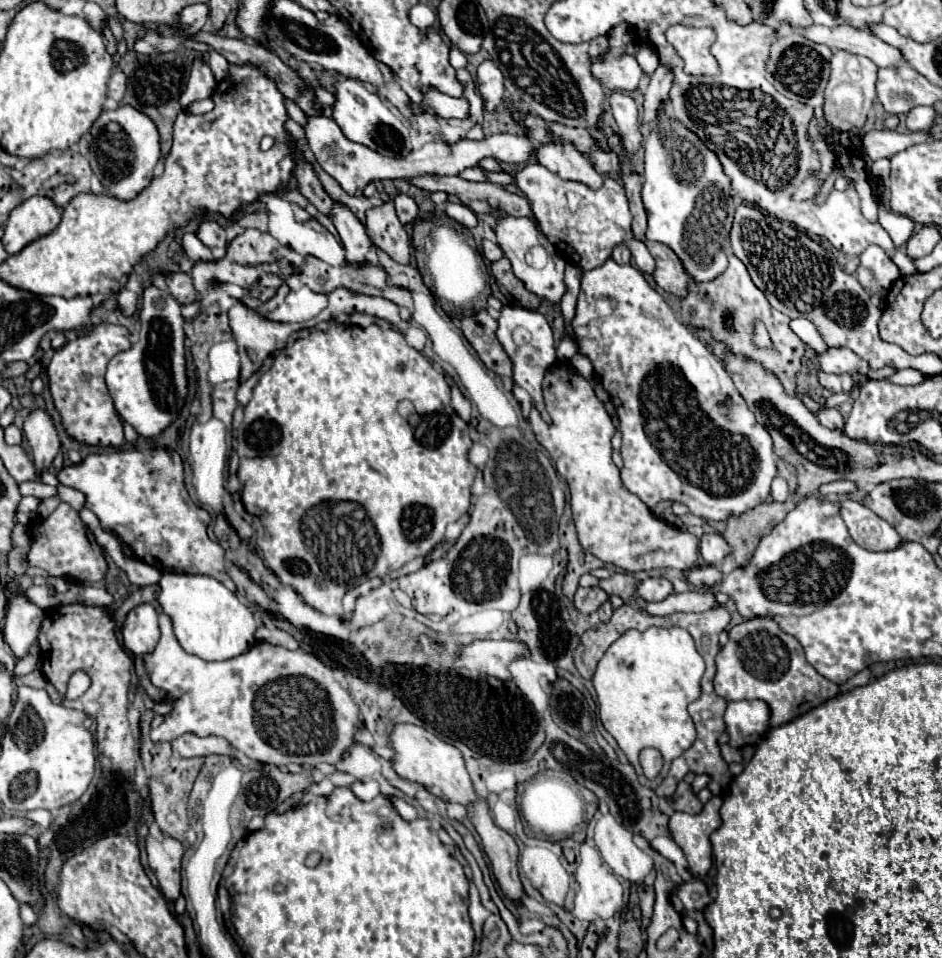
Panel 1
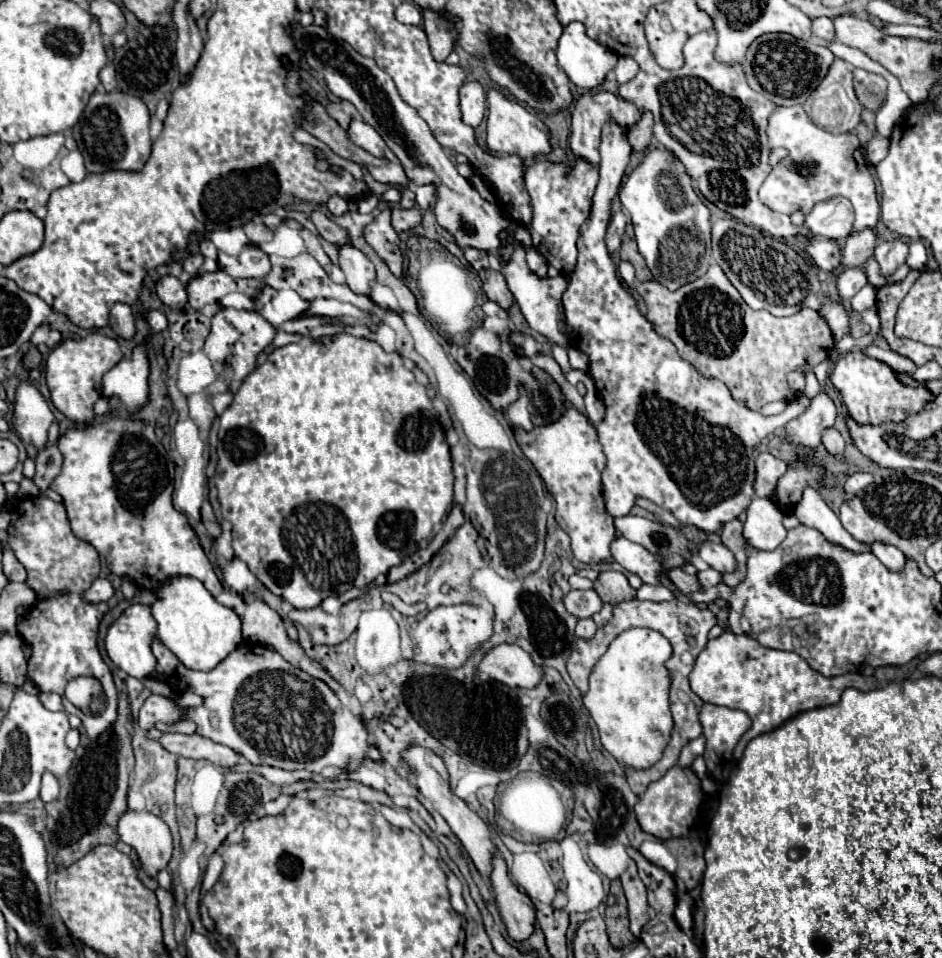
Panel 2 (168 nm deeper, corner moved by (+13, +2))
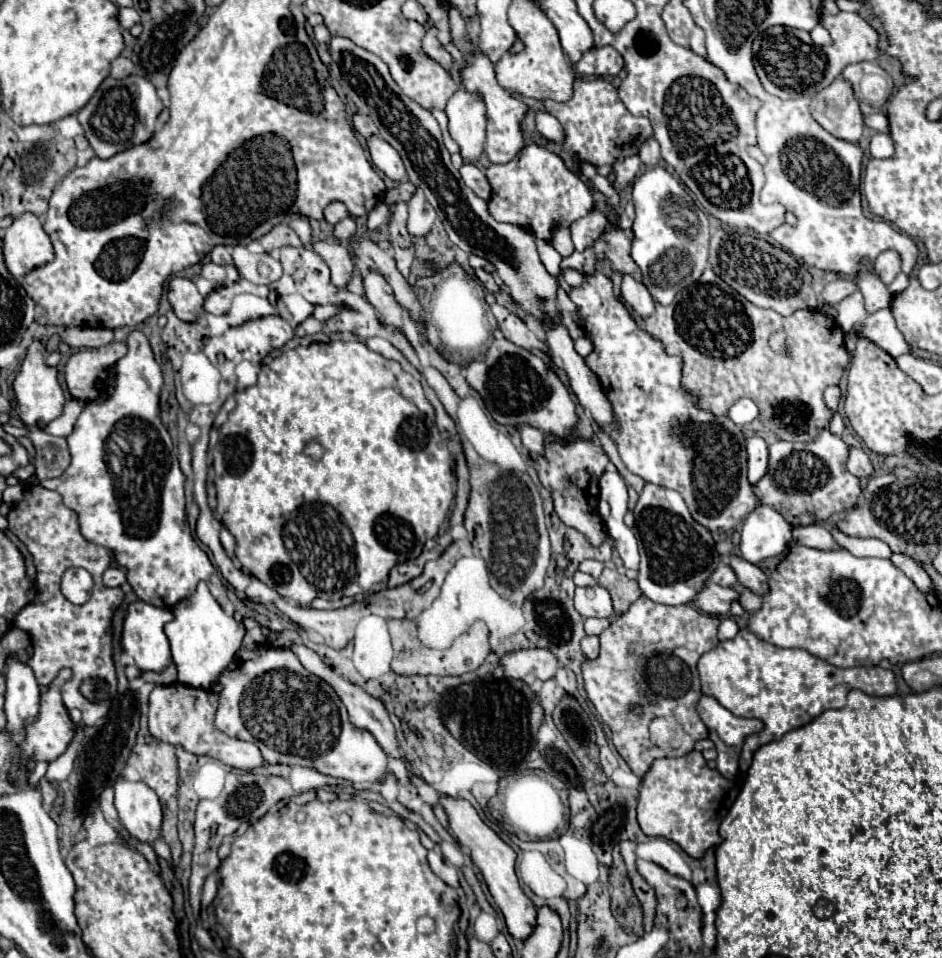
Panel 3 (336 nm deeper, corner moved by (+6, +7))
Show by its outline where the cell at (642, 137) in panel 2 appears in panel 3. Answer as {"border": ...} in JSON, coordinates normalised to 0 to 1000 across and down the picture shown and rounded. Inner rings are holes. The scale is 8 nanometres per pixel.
{"border":[[[693,142],[680,150],[678,165],[687,173],[695,173],[700,169],[700,165],[702,165],[702,161],[700,161],[700,148]]]}

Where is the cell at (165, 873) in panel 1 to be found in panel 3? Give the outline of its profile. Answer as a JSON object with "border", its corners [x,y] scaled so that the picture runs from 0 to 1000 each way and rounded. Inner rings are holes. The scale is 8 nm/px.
{"border":[[[133,810],[122,816],[122,843],[135,868],[150,879],[171,875],[173,846],[167,829],[152,816],[137,816]]]}

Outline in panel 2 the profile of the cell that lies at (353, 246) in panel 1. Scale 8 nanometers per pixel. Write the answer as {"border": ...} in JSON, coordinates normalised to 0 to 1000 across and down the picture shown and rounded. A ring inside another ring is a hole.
{"border":[[[363,256],[361,258],[361,281],[367,287],[367,297],[380,306],[393,310],[393,295],[399,291],[399,281],[395,272],[376,256]]]}

